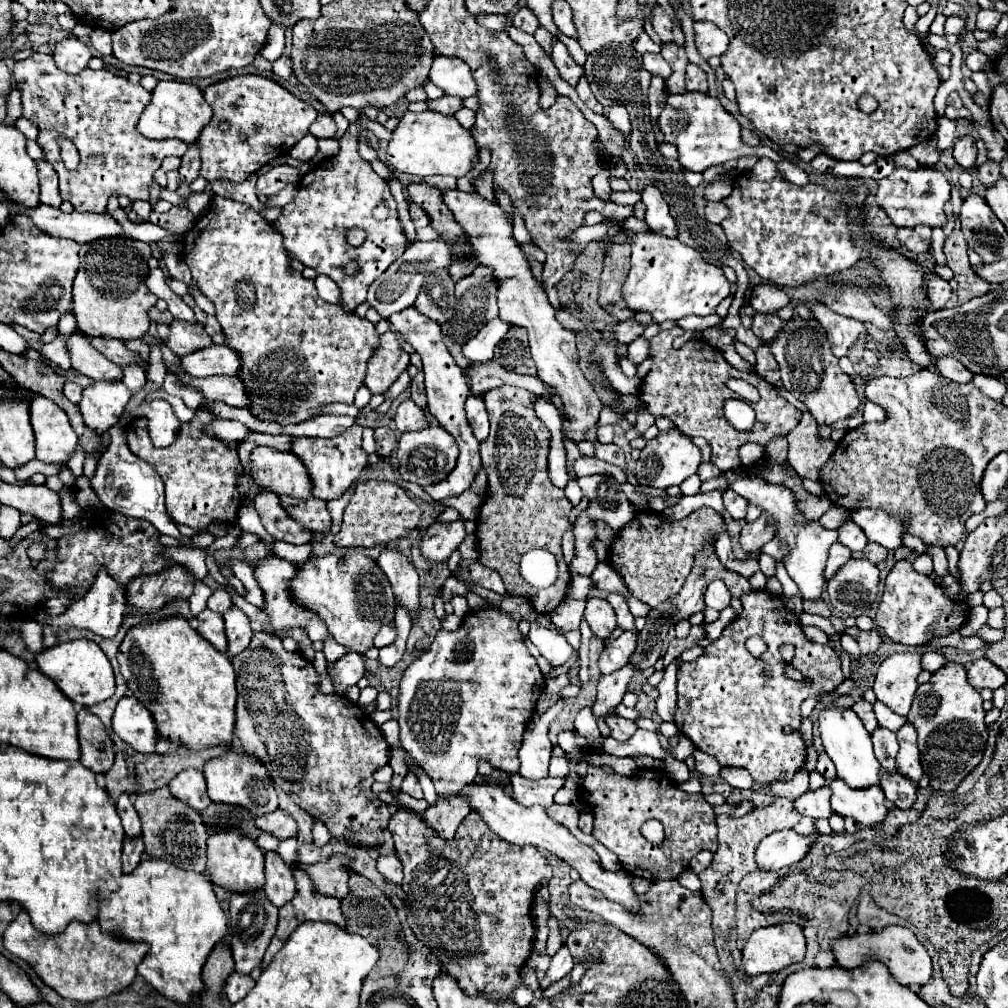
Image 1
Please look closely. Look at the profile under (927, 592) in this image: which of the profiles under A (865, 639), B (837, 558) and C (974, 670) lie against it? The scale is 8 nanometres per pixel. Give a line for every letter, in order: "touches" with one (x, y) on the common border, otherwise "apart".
A: touches (879, 631)
B: apart
C: apart

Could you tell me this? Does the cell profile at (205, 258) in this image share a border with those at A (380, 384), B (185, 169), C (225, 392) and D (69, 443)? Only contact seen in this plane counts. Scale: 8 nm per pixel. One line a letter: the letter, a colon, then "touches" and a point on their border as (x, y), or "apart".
A: touches (369, 358)
B: apart
C: touches (247, 389)
D: apart

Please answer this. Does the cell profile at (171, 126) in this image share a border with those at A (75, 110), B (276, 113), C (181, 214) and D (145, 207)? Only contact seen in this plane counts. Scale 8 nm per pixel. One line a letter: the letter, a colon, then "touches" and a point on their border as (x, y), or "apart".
A: touches (151, 137)
B: touches (211, 115)
C: apart
D: apart

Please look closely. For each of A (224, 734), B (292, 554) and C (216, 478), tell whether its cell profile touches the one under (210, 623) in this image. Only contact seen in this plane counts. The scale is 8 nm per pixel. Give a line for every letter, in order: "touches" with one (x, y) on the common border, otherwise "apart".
A: touches (208, 641)
B: apart
C: apart

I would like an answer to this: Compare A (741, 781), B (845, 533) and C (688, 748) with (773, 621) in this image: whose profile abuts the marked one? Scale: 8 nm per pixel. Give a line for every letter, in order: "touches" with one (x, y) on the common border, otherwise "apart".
A: touches (743, 768)
B: apart
C: touches (688, 738)

